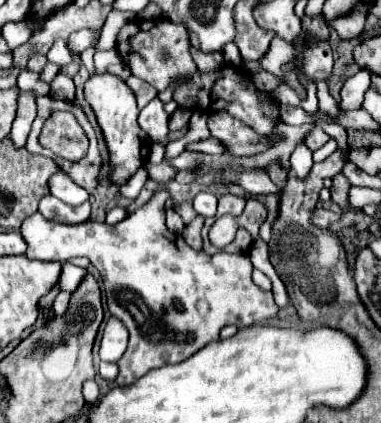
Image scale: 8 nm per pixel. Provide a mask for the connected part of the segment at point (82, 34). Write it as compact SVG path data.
M81 29L77 33L71 33L69 39L67 39L67 47L69 47L69 53L71 55L79 55L83 53L87 47L91 47L91 35L93 31L91 29Z

